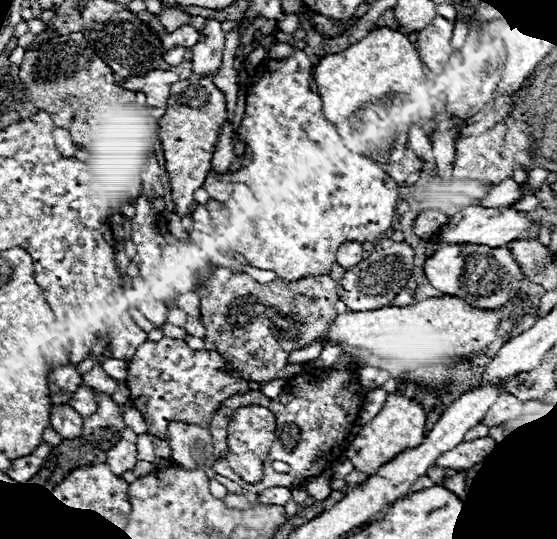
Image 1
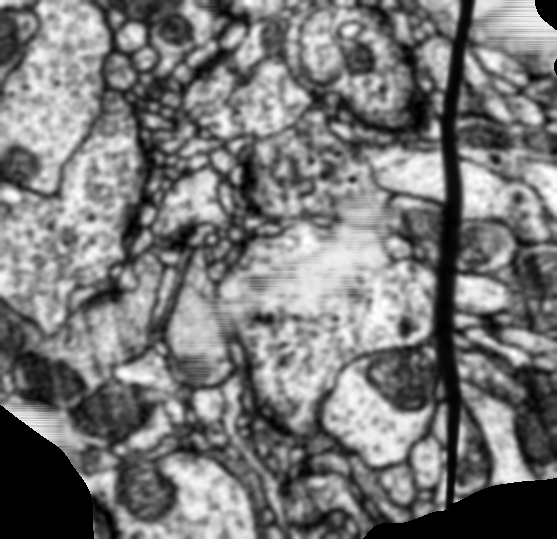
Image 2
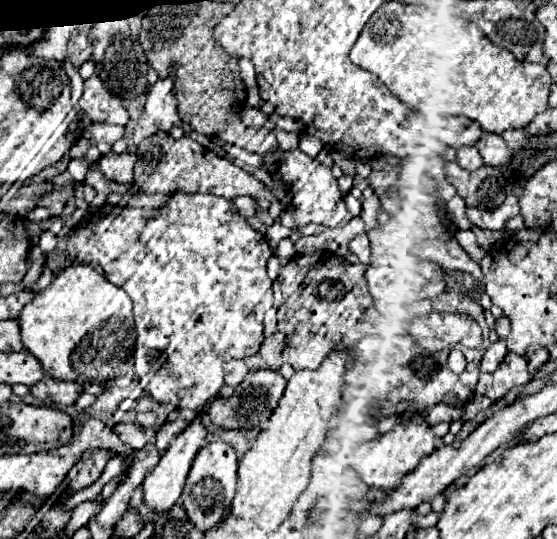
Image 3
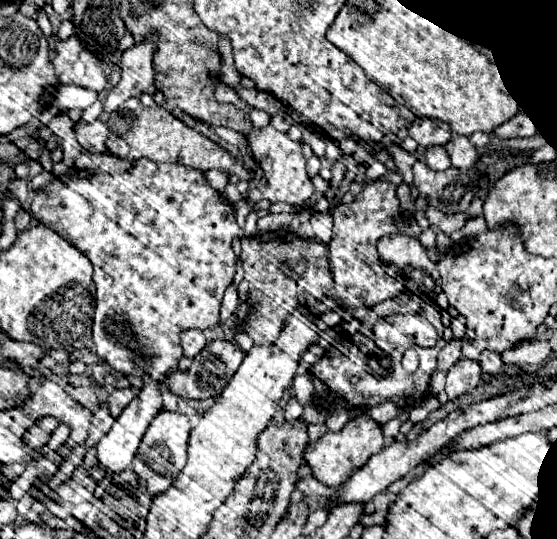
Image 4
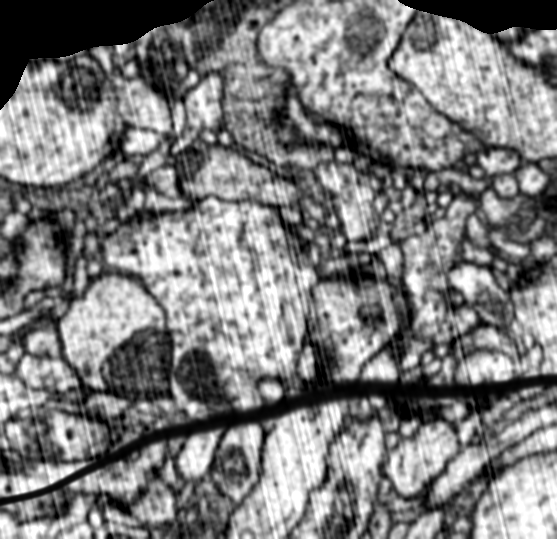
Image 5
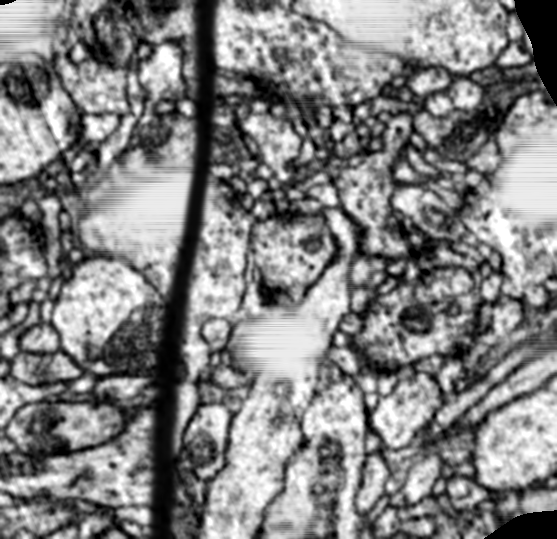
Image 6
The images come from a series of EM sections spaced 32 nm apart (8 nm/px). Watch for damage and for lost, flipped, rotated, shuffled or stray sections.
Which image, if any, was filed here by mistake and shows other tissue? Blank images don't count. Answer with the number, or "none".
none

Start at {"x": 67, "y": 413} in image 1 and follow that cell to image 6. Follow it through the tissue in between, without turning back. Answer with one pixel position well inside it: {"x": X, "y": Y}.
{"x": 467, "y": 94}

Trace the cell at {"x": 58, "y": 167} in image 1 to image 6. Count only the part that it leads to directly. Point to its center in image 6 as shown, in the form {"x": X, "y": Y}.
{"x": 235, "y": 5}

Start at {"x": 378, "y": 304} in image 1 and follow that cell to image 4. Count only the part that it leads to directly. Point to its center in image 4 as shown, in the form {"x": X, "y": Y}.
{"x": 211, "y": 370}

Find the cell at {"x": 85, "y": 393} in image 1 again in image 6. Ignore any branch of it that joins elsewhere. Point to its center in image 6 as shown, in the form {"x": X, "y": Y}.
{"x": 440, "y": 105}

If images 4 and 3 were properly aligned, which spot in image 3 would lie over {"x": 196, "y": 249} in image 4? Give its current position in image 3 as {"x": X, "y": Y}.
{"x": 232, "y": 277}

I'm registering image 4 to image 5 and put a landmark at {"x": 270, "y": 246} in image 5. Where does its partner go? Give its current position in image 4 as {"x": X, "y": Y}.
{"x": 199, "y": 207}

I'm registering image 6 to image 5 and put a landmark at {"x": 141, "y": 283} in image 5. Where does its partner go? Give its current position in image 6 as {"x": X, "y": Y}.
{"x": 127, "y": 263}

